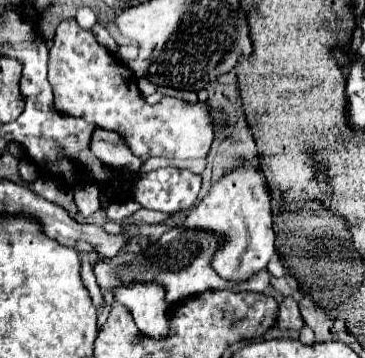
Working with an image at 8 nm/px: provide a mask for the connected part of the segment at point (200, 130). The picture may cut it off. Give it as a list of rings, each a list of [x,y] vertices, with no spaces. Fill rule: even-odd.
[[[74,18],[60,22],[60,26],[56,30],[54,44],[52,44],[50,58],[48,58],[48,82],[52,84],[54,108],[58,112],[84,118],[86,122],[102,126],[104,130],[114,130],[114,132],[122,134],[124,140],[128,142],[130,150],[144,160],[148,160],[150,156],[178,158],[178,160],[208,156],[208,150],[214,140],[214,128],[210,124],[208,106],[202,102],[190,104],[190,102],[184,102],[178,98],[170,98],[170,96],[166,96],[166,100],[160,100],[156,106],[148,106],[140,98],[136,76],[122,62],[118,62],[114,56],[110,58],[110,52],[96,42],[94,34],[82,30]]]

